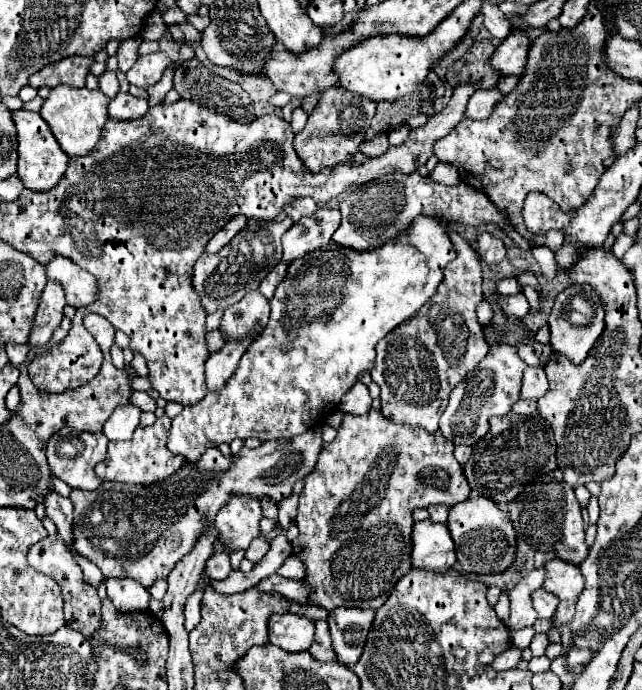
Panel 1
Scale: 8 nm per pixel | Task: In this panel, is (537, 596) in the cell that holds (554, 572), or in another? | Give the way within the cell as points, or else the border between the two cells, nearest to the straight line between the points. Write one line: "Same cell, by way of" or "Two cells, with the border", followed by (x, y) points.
Two cells, with the border (542, 588), (549, 593), (553, 593), (559, 600), (556, 613), (551, 620)

